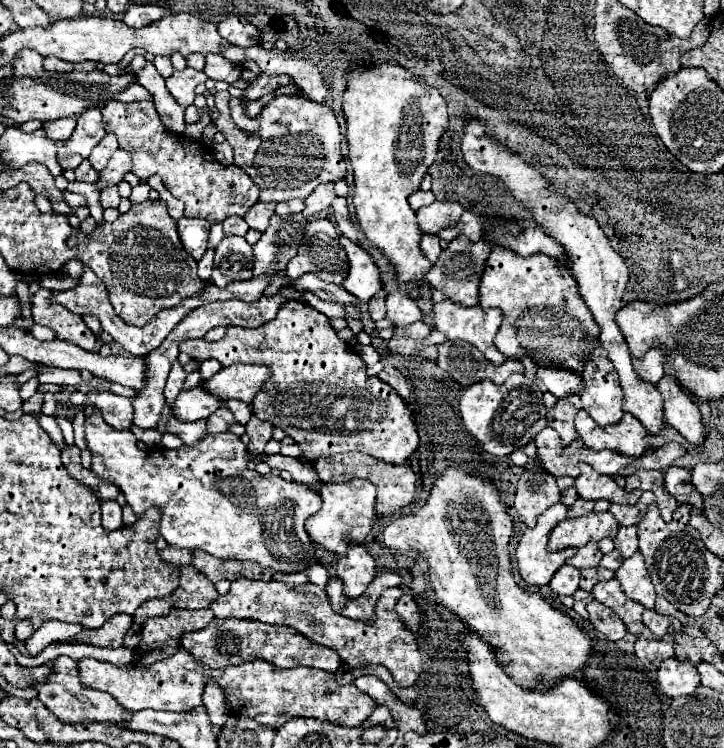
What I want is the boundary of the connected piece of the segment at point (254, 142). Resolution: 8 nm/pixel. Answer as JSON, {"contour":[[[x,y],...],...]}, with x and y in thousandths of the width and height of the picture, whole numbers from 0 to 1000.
{"contour":[[[298,122],[298,143],[304,146],[304,156],[296,162],[298,172],[309,178],[312,189],[323,199],[323,221],[334,223],[348,242],[359,250],[359,269],[401,269],[401,266],[423,266],[442,245],[448,242],[464,242],[478,234],[478,213],[472,210],[470,194],[472,194],[472,178],[467,170],[467,162],[456,143],[431,138],[423,130],[409,127],[384,127],[378,130],[359,154],[359,172],[354,180],[340,180],[318,156],[318,124],[315,122]]]}

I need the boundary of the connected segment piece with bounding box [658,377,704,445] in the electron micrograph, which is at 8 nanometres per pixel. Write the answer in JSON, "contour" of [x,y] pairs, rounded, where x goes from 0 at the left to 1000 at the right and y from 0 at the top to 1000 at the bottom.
{"contour":[[[925,504],[912,507],[909,523],[917,533],[917,563],[936,574],[950,590],[967,595],[972,590],[972,568],[956,528]]]}

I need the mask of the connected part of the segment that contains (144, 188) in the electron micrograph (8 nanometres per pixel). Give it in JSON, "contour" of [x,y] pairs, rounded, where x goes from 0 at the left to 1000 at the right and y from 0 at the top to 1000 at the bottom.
{"contour":[[[191,245],[185,253],[182,253],[182,261],[177,263],[182,271],[193,271],[193,269],[202,269],[204,261],[207,261],[207,247],[204,245]]]}

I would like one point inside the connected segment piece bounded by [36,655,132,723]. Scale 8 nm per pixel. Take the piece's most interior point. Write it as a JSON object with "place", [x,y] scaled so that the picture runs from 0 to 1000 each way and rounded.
{"place":[88,929]}

